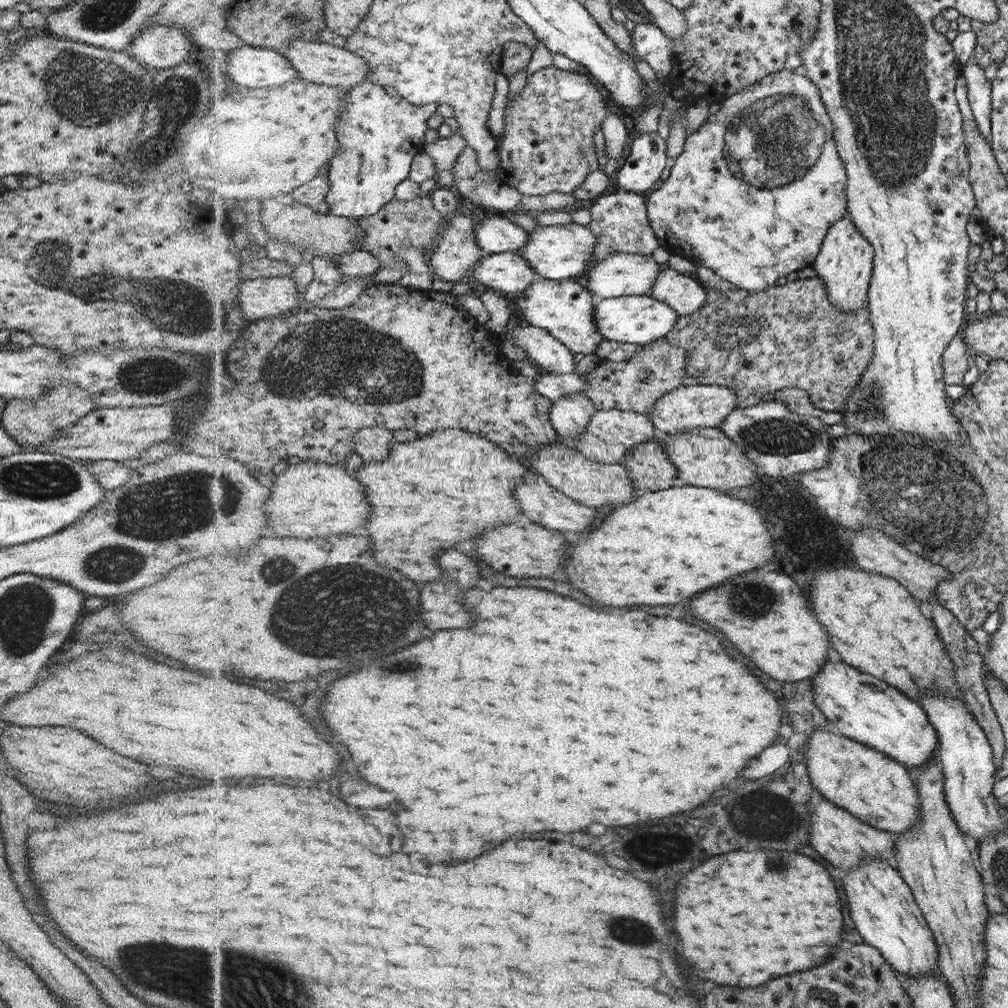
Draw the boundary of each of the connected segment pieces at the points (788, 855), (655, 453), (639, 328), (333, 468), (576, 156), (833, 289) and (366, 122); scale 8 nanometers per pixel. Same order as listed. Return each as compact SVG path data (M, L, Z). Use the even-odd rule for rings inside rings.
M730 852L692 868L674 888L672 920L680 932L680 956L694 976L728 986L758 986L780 974L812 968L826 960L842 932L836 884L814 860L794 852Z
M656 440L634 445L624 455L622 465L632 478L633 488L640 493L667 490L679 483L679 469L667 456L666 446Z
M649 294L636 296L619 296L596 300L595 322L599 326L604 341L614 340L628 344L645 345L658 339L667 338L675 330L680 314L671 305L662 300L656 300Z
M302 462L296 466L290 466L286 474L282 474L282 482L290 482L286 486L280 486L278 480L278 490L274 486L274 492L268 499L267 508L272 518L272 530L280 532L282 536L294 536L294 538L316 538L328 537L328 534L352 534L354 530L362 528L368 524L370 516L370 502L368 502L367 486L364 486L360 480L356 480L344 466L340 464L326 464L326 462Z
M546 67L538 69L527 78L526 86L518 92L505 111L505 132L500 134L500 168L498 181L526 196L545 195L551 192L572 193L586 177L598 169L594 130L602 128L607 118L602 96L582 70L573 72Z
M847 215L838 221L836 228L832 228L832 232L827 233L828 240L823 240L822 250L811 266L818 273L817 276L824 280L828 300L840 312L850 314L866 304L868 287L871 286L871 278L875 270L876 252L875 246L855 228L851 217Z
M367 82L354 90L340 118L342 148L333 158L328 175L332 181L327 202L341 217L370 217L383 211L395 199L397 187L411 177L416 155L426 148L428 120L440 103L412 104L399 94L390 96L384 86Z

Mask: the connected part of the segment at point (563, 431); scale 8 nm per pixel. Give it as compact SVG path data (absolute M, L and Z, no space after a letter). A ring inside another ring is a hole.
M582 393L560 397L552 403L549 421L561 442L574 448L574 439L588 425L596 412L594 403Z

